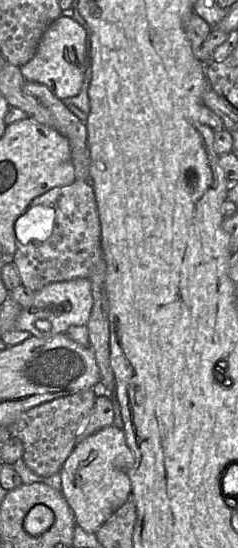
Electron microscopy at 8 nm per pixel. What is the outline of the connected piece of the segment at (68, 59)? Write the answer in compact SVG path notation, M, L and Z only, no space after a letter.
M60 16L46 29L33 58L20 67L26 81L45 85L58 99L79 94L85 76L86 30L73 18Z

